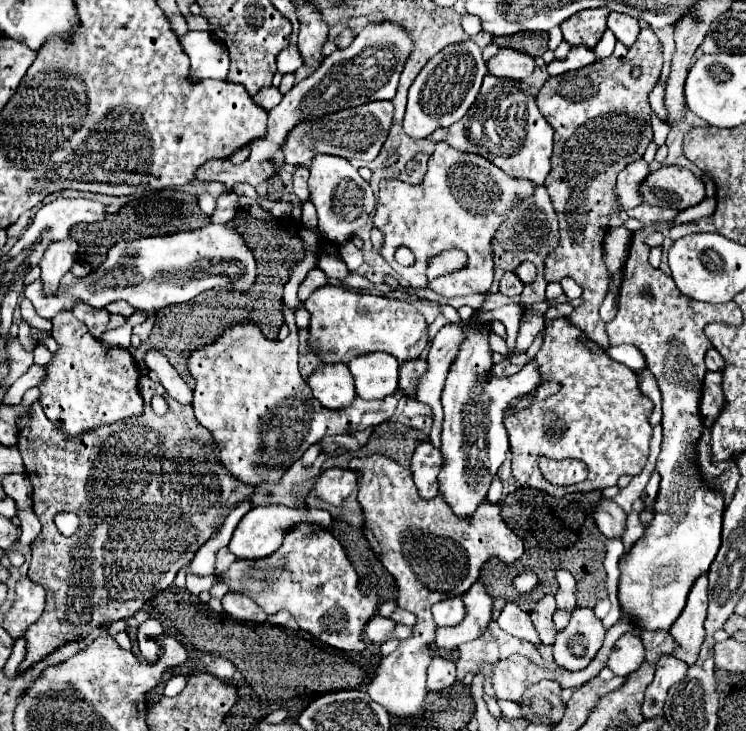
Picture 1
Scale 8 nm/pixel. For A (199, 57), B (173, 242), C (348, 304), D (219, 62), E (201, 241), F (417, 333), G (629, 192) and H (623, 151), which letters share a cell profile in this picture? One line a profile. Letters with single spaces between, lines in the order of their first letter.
A D
B E
C F
G
H

